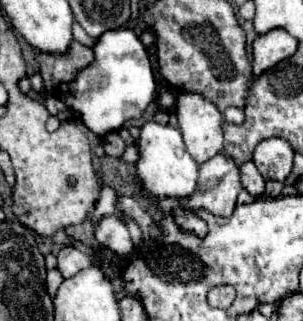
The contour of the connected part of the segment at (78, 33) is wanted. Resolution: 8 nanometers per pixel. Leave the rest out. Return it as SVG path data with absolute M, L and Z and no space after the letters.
M73 22L73 38L75 38L77 42L85 44L85 46L93 46L93 44L95 44L95 38L91 38L91 36L81 28L79 22Z

